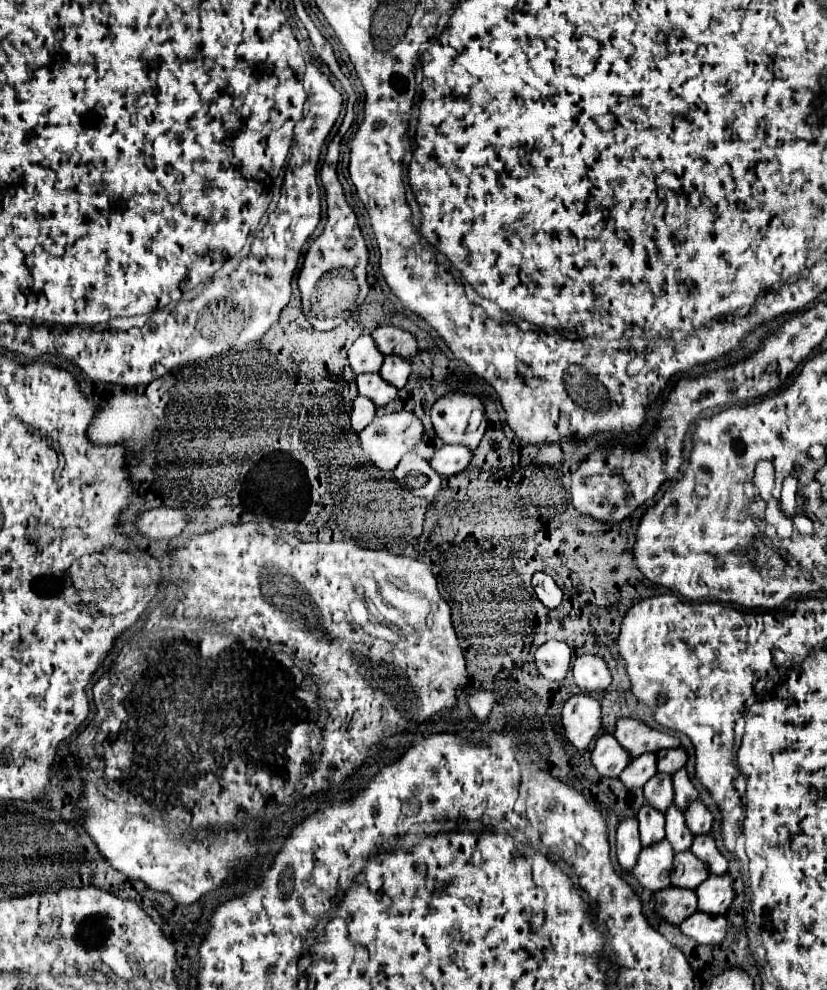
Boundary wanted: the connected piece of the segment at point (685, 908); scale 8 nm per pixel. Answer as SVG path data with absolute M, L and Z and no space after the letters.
M667 887L655 893L655 913L671 925L679 925L683 919L697 911L697 897L691 889Z

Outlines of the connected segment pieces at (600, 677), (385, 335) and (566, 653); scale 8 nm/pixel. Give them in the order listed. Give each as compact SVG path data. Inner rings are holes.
M579 655L573 665L573 677L583 691L603 691L611 683L611 673L603 659L593 655Z
M391 325L377 327L371 333L371 337L383 355L399 355L405 359L411 359L413 355L417 355L417 341L411 337L411 333L405 333L397 327L391 327Z
M547 641L535 653L537 671L549 681L561 681L567 675L571 651L563 641Z

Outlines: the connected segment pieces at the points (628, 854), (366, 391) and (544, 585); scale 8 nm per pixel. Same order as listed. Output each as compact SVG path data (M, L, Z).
M625 819L617 827L617 861L621 869L631 871L635 867L635 861L641 853L641 843L639 843L639 831L637 831L637 821L635 819Z
M377 373L359 375L357 377L357 389L359 389L359 395L371 399L373 405L377 405L377 407L389 405L397 395L397 389L387 385Z
M535 573L531 585L533 585L539 601L541 601L547 609L559 607L561 599L563 599L563 591L557 587L557 583L555 583L549 575L545 575L545 573Z

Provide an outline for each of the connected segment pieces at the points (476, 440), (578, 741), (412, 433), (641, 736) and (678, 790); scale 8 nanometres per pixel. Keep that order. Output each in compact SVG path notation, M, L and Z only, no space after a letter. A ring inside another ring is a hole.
M449 393L441 397L431 409L431 421L433 421L437 437L443 439L443 443L447 445L465 445L473 453L481 443L487 421L483 419L479 429L473 433L467 433L465 427L467 427L467 419L471 411L481 407L483 407L481 401L471 395Z
M575 695L563 705L561 723L565 739L583 751L601 727L601 707L587 695Z
M399 411L377 417L357 435L357 441L377 469L393 471L401 457L415 449L421 437L421 421L413 413Z
M619 719L613 735L633 759L643 753L657 753L659 749L679 747L677 737L663 731L655 731L635 719Z
M679 769L679 773L673 775L673 787L675 787L675 805L679 807L679 811L685 811L687 805L691 805L697 799L697 789L689 781L685 769Z

